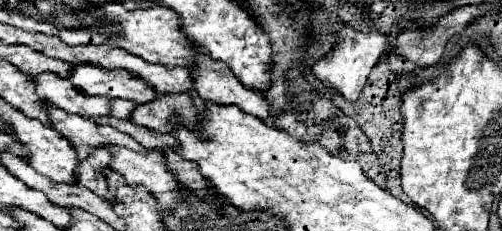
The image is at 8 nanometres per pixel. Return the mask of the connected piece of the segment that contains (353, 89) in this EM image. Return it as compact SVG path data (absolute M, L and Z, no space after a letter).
M349 26L341 28L339 30L339 42L335 44L333 52L327 54L323 60L319 60L315 66L313 66L313 74L325 82L325 84L331 84L345 100L349 102L355 102L355 98L359 98L365 82L367 82L367 76L371 72L371 68L377 64L377 60L381 58L385 46L387 46L387 36L385 34L379 34L379 32L357 32Z

